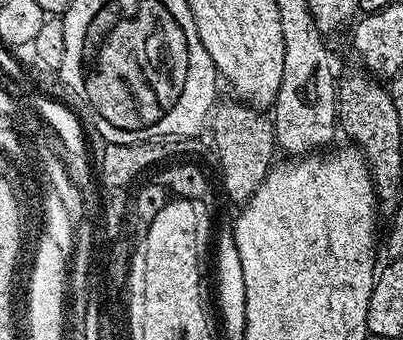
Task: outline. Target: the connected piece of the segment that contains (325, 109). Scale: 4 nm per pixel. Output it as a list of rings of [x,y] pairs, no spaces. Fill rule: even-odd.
[[[285,30],[284,40],[286,41],[286,47],[284,48],[284,80],[280,82],[280,92],[276,96],[276,100],[274,101],[274,105],[272,107],[272,121],[274,123],[274,141],[276,143],[277,149],[281,151],[281,153],[282,150],[284,153],[286,153],[283,155],[305,156],[321,151],[323,148],[329,147],[331,145],[331,143],[329,144],[329,142],[332,141],[334,138],[334,130],[336,134],[336,127],[338,126],[338,99],[336,97],[336,77],[334,78],[334,70],[332,67],[330,67],[330,54],[328,51],[326,51],[328,42],[321,30],[318,30],[316,32],[316,44],[314,44],[314,46],[310,46],[310,44],[298,44],[298,46],[296,46],[296,44],[292,44],[292,42],[287,42],[288,34],[290,34],[290,32],[288,32],[288,30]]]

